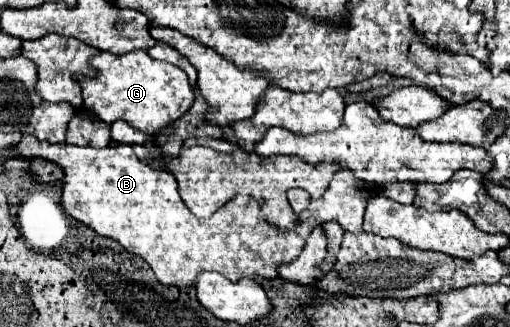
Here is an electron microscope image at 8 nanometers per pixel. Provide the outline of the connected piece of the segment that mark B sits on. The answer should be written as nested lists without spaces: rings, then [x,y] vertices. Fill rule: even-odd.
[[[29,134],[17,144],[17,152],[31,160],[35,156],[59,164],[65,172],[61,204],[65,212],[95,230],[101,236],[117,240],[125,250],[141,256],[153,268],[157,280],[167,286],[191,286],[203,270],[215,270],[237,282],[243,276],[275,278],[277,264],[297,258],[315,226],[339,222],[343,230],[353,234],[363,232],[363,210],[373,198],[369,182],[353,178],[349,168],[341,168],[321,198],[319,210],[299,222],[295,228],[281,232],[261,216],[261,206],[255,198],[237,194],[223,204],[213,216],[197,218],[183,204],[175,178],[167,170],[151,168],[141,162],[127,144],[105,148],[79,148],[69,144],[41,142]]]

